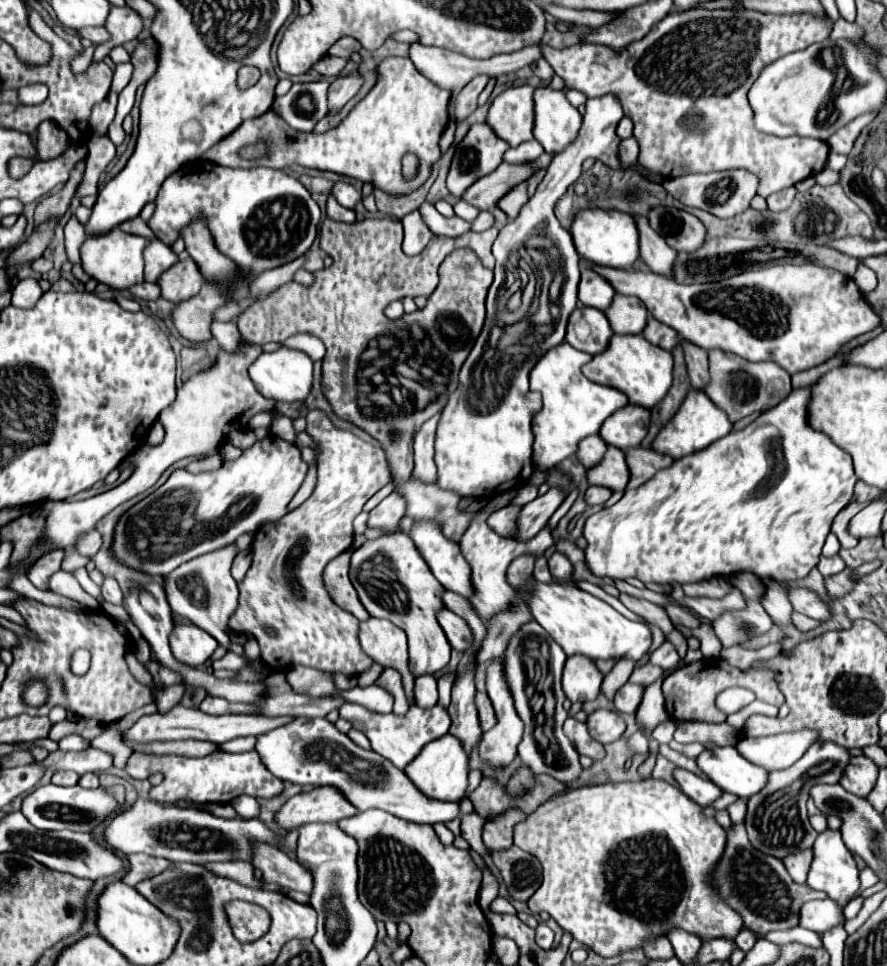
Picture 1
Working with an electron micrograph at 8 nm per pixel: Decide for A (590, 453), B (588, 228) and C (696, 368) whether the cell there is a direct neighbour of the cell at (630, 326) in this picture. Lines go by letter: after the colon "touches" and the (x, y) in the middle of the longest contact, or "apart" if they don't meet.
A: apart
B: apart
C: apart

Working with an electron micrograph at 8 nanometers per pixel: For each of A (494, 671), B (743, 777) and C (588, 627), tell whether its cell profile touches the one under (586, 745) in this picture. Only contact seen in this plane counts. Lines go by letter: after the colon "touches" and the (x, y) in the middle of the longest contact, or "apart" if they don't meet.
A: apart
B: apart
C: apart

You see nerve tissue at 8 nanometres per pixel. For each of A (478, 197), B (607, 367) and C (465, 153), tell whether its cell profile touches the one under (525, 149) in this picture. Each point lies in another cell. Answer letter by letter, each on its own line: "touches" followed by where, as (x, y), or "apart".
A: touches (523, 163)
B: apart
C: touches (504, 153)

